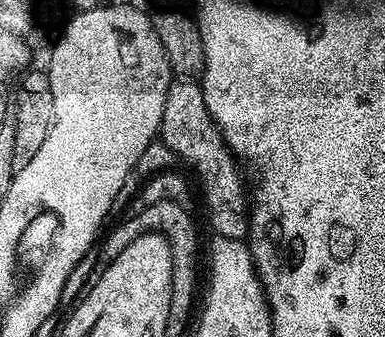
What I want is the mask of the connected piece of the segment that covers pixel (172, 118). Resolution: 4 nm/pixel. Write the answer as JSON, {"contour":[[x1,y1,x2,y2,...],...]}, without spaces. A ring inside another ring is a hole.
{"contour":[[171,81,164,100,160,141,172,150,175,159,182,161,183,158,188,165,194,166,201,192,239,194,244,189,242,178,238,175,239,163,227,146,218,125,212,120,208,104,204,104,204,92,197,81]]}

